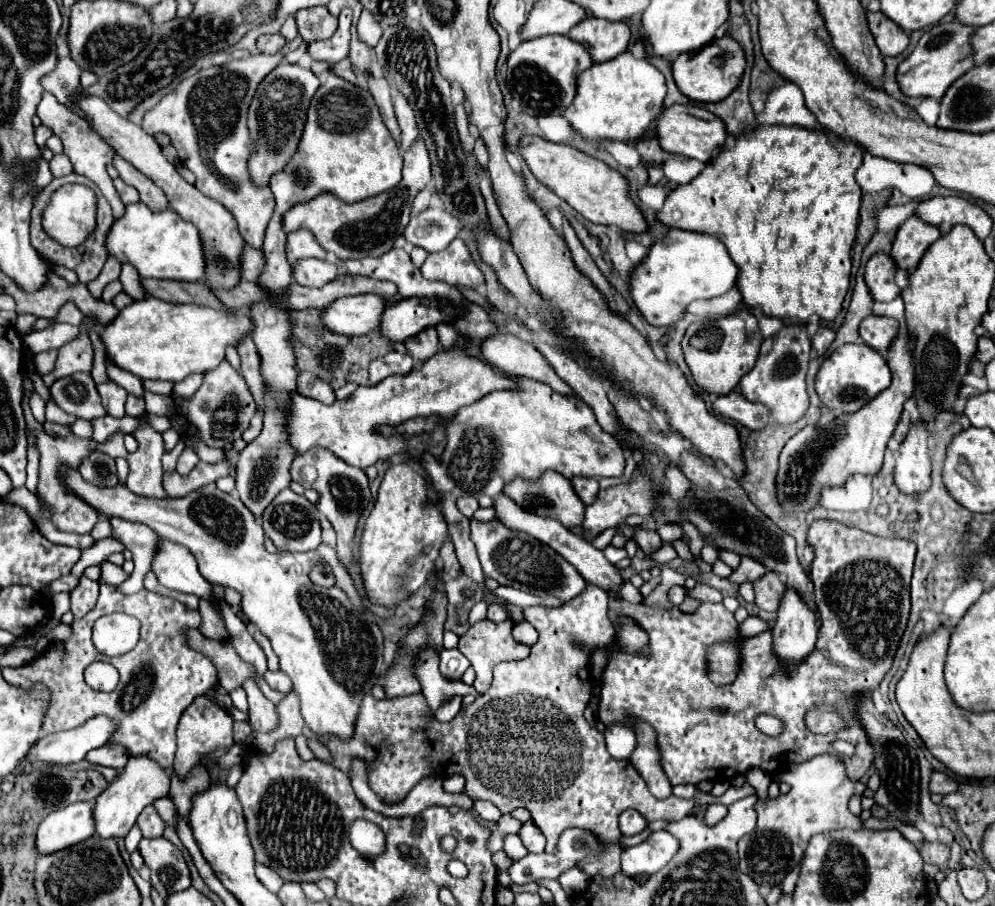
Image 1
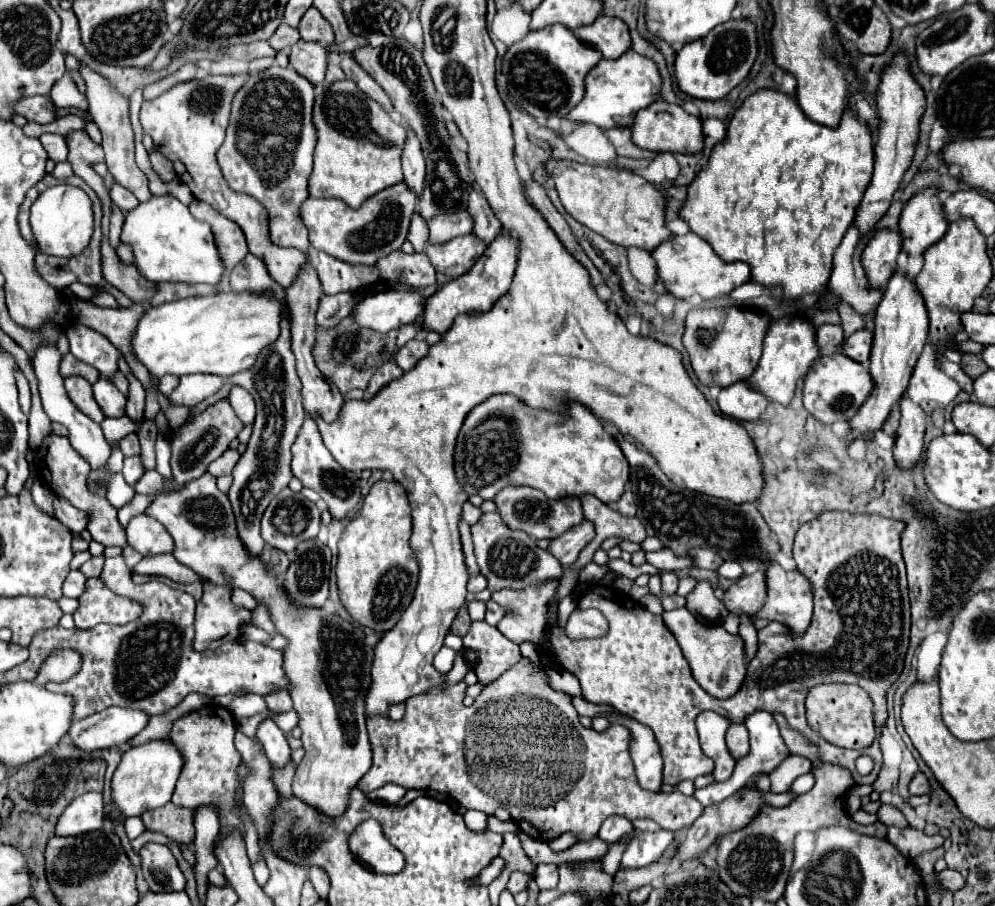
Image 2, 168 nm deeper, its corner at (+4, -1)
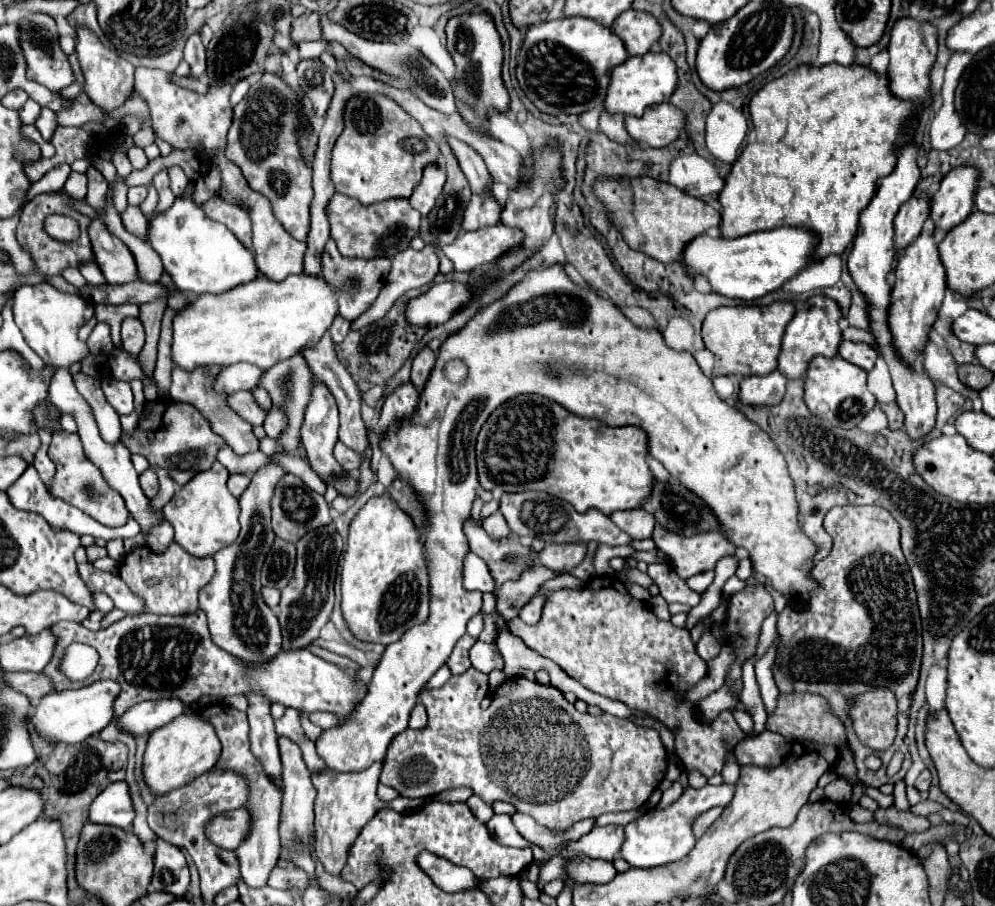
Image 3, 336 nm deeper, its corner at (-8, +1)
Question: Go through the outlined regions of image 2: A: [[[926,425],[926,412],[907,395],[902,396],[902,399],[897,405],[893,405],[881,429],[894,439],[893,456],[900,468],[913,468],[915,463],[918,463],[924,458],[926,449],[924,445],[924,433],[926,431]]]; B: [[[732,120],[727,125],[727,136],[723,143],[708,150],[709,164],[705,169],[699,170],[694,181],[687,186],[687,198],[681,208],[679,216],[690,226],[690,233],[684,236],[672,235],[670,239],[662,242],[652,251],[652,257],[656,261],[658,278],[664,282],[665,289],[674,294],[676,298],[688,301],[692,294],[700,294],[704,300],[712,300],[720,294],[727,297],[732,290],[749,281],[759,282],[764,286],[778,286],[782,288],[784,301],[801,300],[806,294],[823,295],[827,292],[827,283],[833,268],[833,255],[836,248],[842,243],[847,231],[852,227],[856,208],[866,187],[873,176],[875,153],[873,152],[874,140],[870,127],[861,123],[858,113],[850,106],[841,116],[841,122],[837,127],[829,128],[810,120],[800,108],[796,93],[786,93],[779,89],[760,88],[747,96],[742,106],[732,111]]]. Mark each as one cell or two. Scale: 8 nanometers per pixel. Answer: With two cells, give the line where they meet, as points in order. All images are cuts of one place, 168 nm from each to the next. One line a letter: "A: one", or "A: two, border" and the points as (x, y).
A: two, border (898, 404), (900, 414), (893, 437)
B: two, border (690, 231), (696, 233), (726, 261), (740, 260), (745, 262), (750, 267), (751, 280)

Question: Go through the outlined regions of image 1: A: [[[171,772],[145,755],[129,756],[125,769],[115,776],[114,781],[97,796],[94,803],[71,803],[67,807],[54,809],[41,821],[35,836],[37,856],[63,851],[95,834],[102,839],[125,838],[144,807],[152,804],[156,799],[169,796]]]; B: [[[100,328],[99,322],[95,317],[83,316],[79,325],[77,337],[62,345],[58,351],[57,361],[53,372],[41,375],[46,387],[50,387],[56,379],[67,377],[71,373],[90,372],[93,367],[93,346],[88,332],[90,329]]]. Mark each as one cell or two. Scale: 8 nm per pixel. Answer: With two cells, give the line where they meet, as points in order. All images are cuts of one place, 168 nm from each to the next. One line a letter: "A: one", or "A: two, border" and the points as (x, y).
A: two, border (94, 803), (91, 814), (95, 833)
B: one

